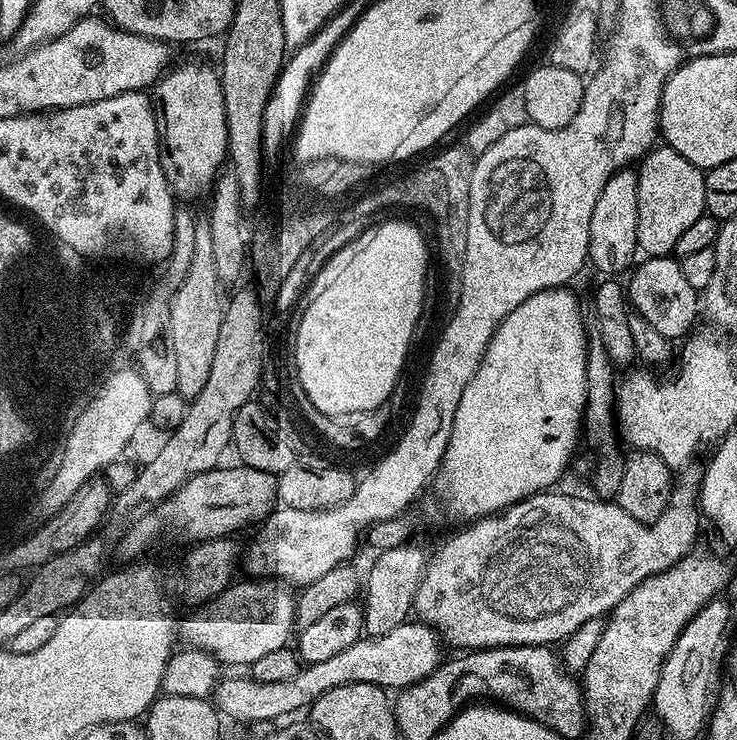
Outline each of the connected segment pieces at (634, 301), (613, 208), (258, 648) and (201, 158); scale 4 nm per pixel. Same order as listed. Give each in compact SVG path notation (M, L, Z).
M671 255L650 256L641 259L635 268L631 273L632 281L627 281L626 284L628 303L634 309L635 315L644 318L667 340L676 342L687 337L693 331L692 323L695 322L696 316L698 320L702 304L694 286L690 286L690 281L682 274L679 259Z
M631 167L615 172L606 182L606 186L602 186L602 194L598 194L598 202L594 202L594 215L590 217L590 242L588 243L588 260L591 267L593 264L598 271L604 272L600 274L620 274L616 272L624 271L627 273L630 265L637 259L637 202L638 182L635 171Z
M252 578L249 584L233 583L214 600L197 607L193 616L181 619L178 636L190 648L209 652L221 665L251 666L274 650L289 647L296 628L296 596L287 583L275 578Z
M184 64L181 68L173 67L164 72L154 92L164 100L164 109L159 113L162 117L162 165L164 179L177 197L200 196L213 187L220 163L225 163L228 156L228 123L226 122L226 106L224 91L220 85L220 77L208 68L199 68L196 64Z

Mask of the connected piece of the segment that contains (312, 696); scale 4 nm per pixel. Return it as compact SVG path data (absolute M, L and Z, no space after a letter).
M405 622L399 624L394 630L390 630L390 634L355 640L350 646L346 646L346 650L334 654L334 658L326 658L326 662L314 662L301 667L300 672L294 674L294 678L289 678L286 682L257 682L247 675L244 675L245 677L225 675L216 685L214 704L221 717L228 719L229 716L240 724L256 724L259 720L280 720L283 716L298 711L299 708L307 709L319 696L343 684L377 684L385 690L409 688L412 684L422 682L440 667L442 663L440 648L442 649L442 641L433 628L419 622Z

